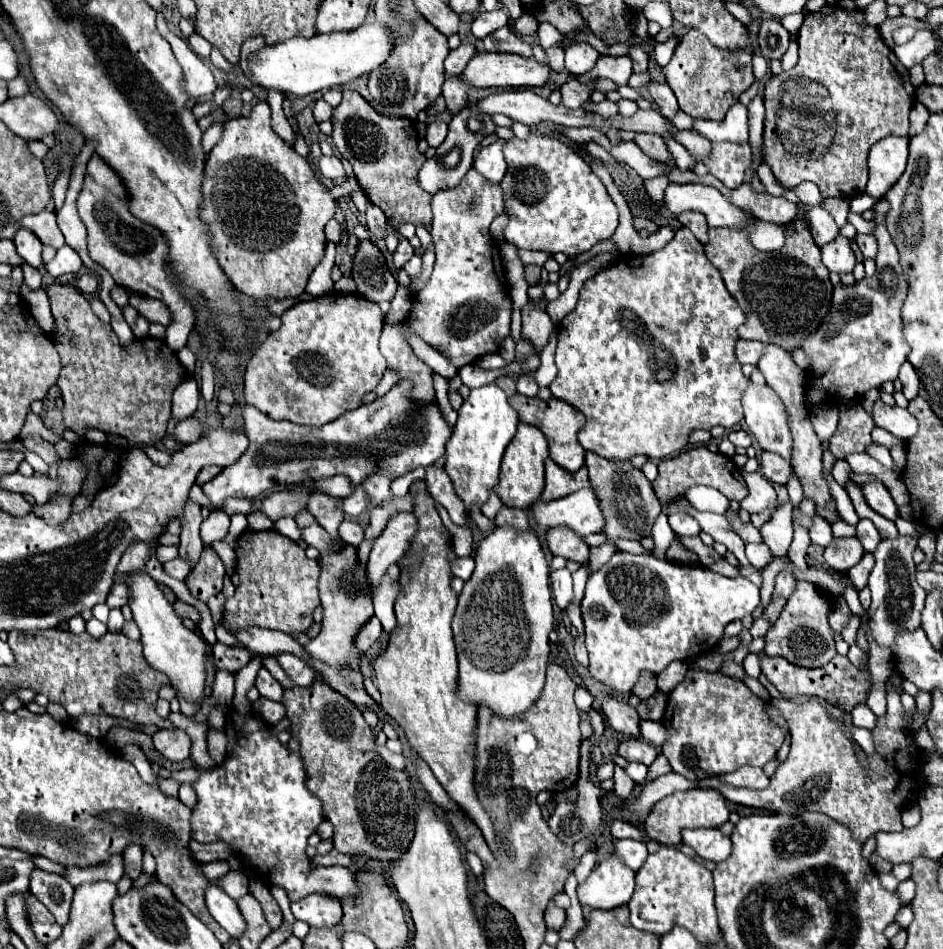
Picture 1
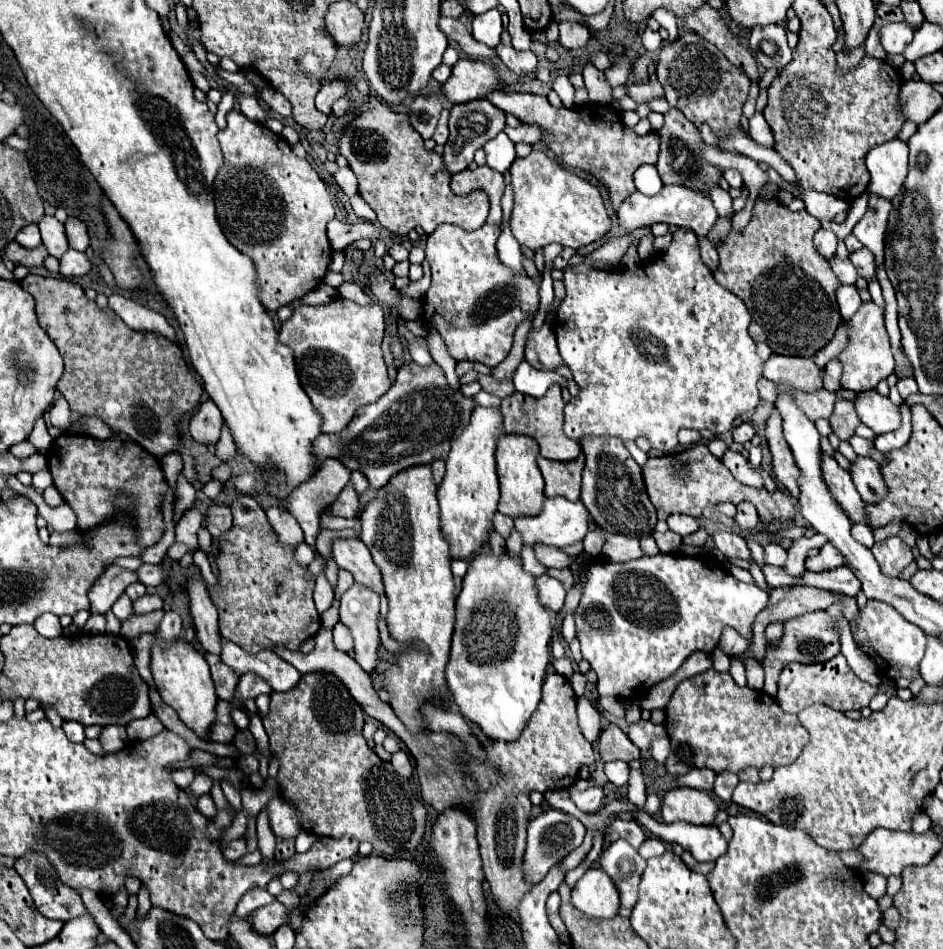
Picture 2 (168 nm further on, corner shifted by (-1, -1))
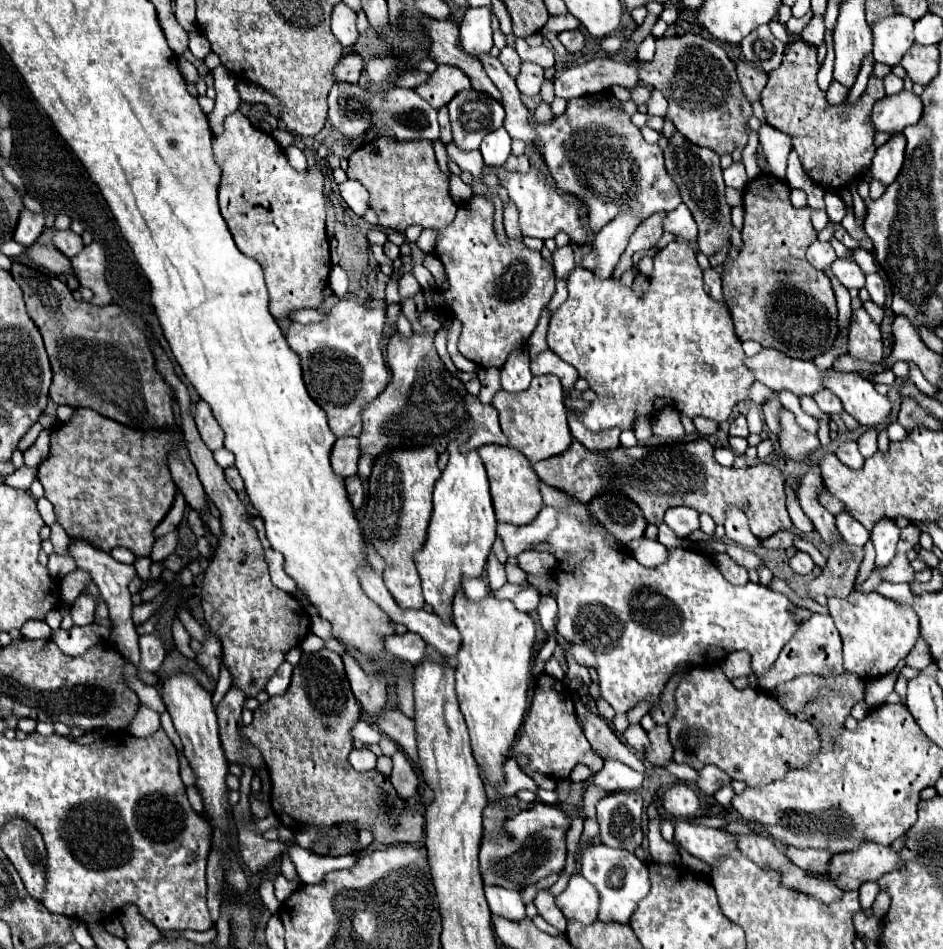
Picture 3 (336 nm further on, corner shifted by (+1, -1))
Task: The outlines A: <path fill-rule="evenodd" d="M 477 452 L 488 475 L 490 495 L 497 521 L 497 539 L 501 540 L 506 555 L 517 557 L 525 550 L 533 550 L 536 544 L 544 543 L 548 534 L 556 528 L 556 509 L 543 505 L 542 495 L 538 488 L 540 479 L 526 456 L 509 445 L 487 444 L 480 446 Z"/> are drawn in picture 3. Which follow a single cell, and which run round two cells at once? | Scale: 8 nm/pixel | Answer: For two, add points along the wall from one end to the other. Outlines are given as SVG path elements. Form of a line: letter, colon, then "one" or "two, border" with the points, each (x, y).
A: two, border (543, 505), (535, 517), (523, 525), (507, 522), (497, 523)

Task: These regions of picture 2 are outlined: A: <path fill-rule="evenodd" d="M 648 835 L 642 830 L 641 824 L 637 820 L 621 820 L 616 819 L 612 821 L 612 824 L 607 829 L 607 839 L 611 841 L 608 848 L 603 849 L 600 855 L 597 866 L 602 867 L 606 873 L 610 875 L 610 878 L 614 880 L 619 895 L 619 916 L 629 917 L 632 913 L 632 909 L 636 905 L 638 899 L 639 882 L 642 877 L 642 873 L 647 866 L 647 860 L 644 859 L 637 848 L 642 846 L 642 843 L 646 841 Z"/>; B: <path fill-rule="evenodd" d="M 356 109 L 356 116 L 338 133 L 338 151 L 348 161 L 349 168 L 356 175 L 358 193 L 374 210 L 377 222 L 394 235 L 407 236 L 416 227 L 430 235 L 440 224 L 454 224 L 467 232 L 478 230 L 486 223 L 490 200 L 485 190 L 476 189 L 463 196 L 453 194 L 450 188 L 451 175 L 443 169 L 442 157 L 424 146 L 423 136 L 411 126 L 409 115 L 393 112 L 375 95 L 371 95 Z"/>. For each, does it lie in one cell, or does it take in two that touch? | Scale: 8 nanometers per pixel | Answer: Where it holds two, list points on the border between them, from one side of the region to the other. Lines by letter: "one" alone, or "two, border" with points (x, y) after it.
A: two, border (611, 842), (622, 838), (636, 849)
B: one

